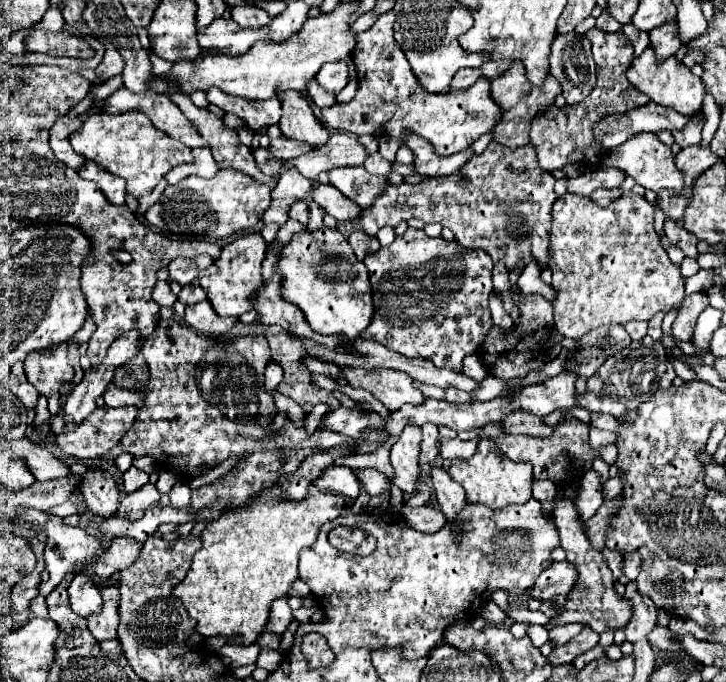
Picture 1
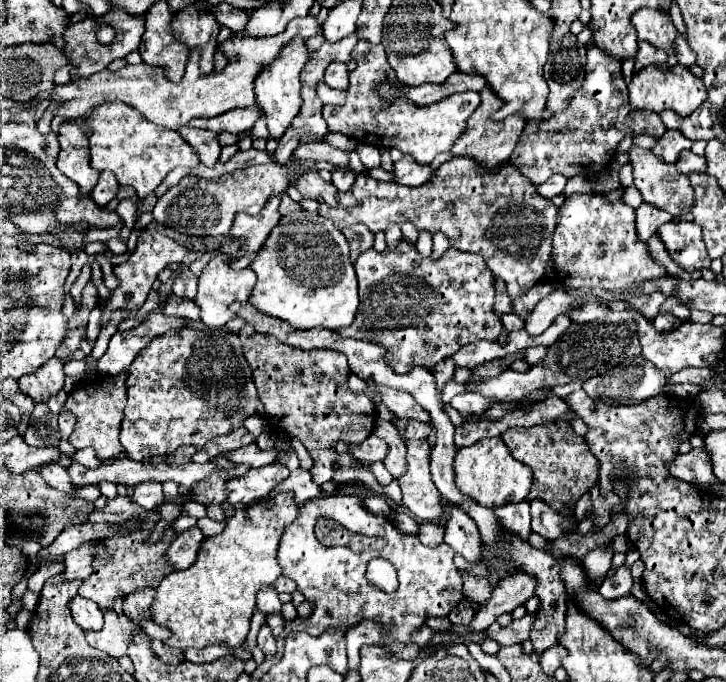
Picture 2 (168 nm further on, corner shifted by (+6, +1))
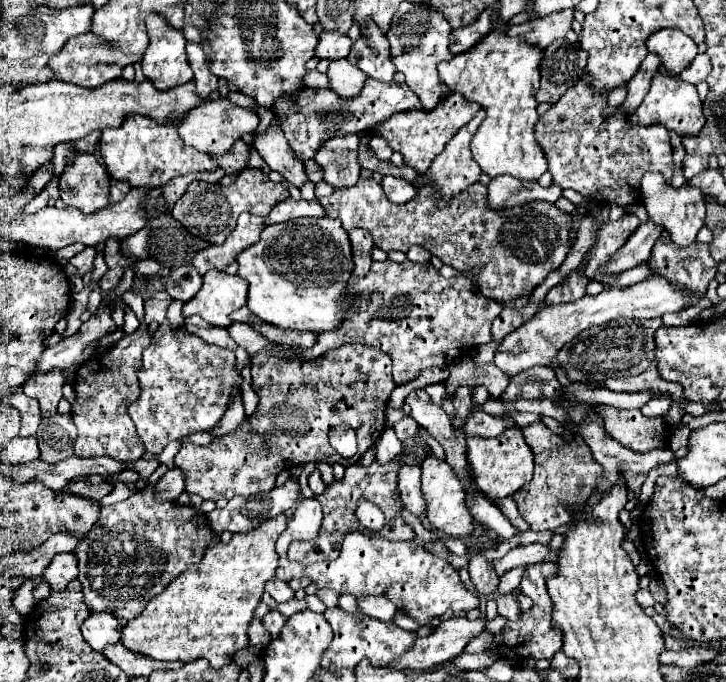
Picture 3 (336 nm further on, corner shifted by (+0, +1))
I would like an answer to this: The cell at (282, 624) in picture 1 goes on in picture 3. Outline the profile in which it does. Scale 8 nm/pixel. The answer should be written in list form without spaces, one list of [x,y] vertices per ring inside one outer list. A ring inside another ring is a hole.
[[[271,578],[265,584],[265,592],[269,592],[275,602],[287,602],[287,600],[293,598],[293,590],[289,588],[289,584],[287,582],[281,582],[279,578]]]

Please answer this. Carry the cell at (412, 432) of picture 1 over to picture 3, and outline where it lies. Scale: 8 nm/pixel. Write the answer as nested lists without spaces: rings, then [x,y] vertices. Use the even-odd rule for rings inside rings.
[[[433,454],[427,456],[421,462],[421,470],[423,470],[423,478],[421,478],[421,490],[427,502],[427,518],[429,522],[441,530],[447,536],[455,536],[455,538],[465,538],[473,532],[473,518],[469,516],[469,510],[465,508],[465,496],[463,496],[463,486],[461,480],[457,478],[455,470],[443,462],[437,460]]]

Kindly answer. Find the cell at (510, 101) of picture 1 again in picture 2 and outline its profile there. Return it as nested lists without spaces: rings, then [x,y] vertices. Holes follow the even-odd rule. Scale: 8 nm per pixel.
[[[483,88],[479,108],[469,116],[467,128],[465,128],[463,136],[459,136],[459,140],[455,140],[455,144],[451,146],[449,152],[451,152],[453,156],[469,156],[469,158],[477,160],[483,170],[493,170],[495,166],[507,162],[509,156],[511,156],[511,152],[513,152],[513,148],[515,148],[515,144],[517,144],[517,138],[519,138],[521,132],[523,132],[523,126],[525,126],[525,124],[523,124],[523,118],[519,118],[519,116],[507,118],[507,120],[503,120],[503,122],[491,122],[489,116],[491,116],[495,110],[499,110],[499,108],[501,108],[499,98],[497,98],[489,88]]]

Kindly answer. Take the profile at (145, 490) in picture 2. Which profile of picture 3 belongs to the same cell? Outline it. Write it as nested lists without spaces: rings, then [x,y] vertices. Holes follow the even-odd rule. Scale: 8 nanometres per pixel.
[[[171,468],[161,480],[155,484],[155,498],[165,502],[175,502],[179,494],[185,490],[185,478],[179,468]]]

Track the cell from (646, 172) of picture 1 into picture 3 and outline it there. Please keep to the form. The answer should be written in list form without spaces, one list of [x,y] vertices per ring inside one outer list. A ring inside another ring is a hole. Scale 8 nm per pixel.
[[[645,172],[641,180],[641,202],[645,204],[651,220],[661,224],[671,234],[673,242],[681,246],[689,246],[695,240],[699,228],[703,226],[703,220],[705,220],[703,192],[691,186],[689,182],[683,184],[681,188],[673,188],[661,172]]]

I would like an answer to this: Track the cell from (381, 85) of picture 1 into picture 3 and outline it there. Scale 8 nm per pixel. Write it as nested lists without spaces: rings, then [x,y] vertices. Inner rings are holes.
[[[455,92],[455,94],[447,96],[441,104],[437,104],[437,108],[433,108],[433,112],[423,112],[423,110],[401,112],[401,114],[391,116],[389,120],[385,120],[381,124],[375,124],[367,132],[383,136],[395,152],[403,154],[405,162],[411,168],[415,168],[417,172],[427,172],[431,162],[433,162],[433,158],[437,154],[441,154],[441,148],[445,148],[445,144],[457,134],[457,130],[461,126],[465,126],[471,118],[475,118],[475,114],[479,110],[481,110],[479,104],[473,104],[473,102],[465,100],[465,96]]]

